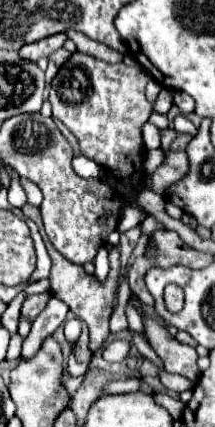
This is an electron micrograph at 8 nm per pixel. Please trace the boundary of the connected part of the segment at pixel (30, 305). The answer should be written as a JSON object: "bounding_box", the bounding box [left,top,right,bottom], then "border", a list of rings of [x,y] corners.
{"bounding_box":[20,294,50,322],"border":[[[38,294],[38,296],[28,296],[22,304],[22,310],[20,310],[20,316],[22,318],[28,318],[30,322],[44,310],[46,302],[48,302],[50,294]]]}

